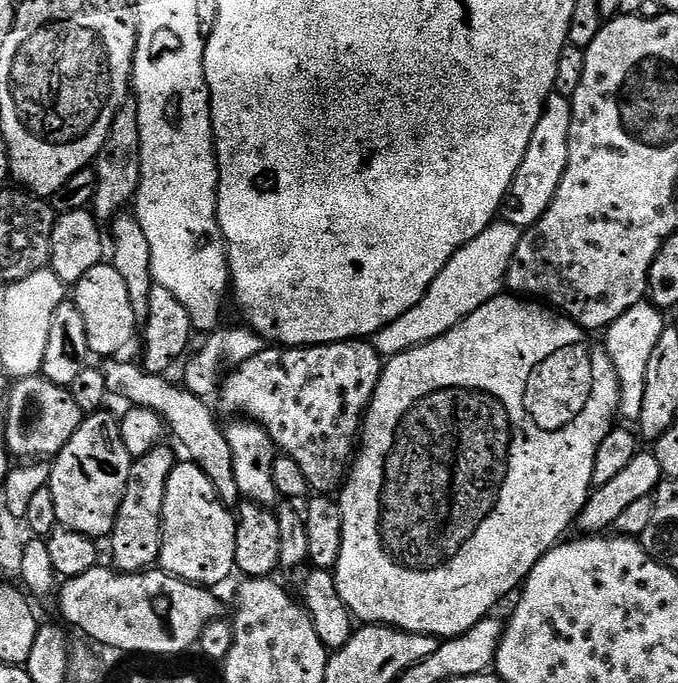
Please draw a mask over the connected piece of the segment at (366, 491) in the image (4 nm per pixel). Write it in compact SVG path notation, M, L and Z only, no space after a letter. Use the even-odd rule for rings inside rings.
M501 294L486 302L458 326L437 340L391 357L385 363L362 425L362 439L354 463L338 496L342 514L342 554L334 575L342 602L364 624L389 624L416 634L451 638L466 634L503 596L523 585L534 566L565 539L564 531L577 523L593 489L594 458L602 438L612 431L620 410L620 383L603 343L591 340L589 329L528 298Z

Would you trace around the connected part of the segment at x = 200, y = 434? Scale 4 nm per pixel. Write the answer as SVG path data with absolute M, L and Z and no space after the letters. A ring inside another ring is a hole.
M116 358L105 363L102 371L108 377L108 391L114 397L121 396L129 400L129 405L138 408L149 408L164 417L165 425L180 439L182 447L188 451L187 459L198 465L210 478L218 498L229 510L241 503L238 481L234 479L234 454L230 454L230 442L226 442L226 428L216 421L207 399L195 396L179 383L171 384L167 375L156 376L139 363L127 364L124 358Z

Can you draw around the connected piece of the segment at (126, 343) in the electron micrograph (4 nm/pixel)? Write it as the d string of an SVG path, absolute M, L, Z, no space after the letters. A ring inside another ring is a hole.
M102 262L94 266L94 270L74 285L74 301L81 311L86 324L86 334L89 335L89 346L97 357L116 358L132 344L132 339L138 336L138 321L134 314L134 306L130 306L130 293L126 291L126 281L111 262Z

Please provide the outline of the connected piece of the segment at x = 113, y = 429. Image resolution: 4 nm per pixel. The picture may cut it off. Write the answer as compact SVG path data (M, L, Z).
M97 410L85 415L70 442L66 442L64 449L56 453L50 464L52 476L47 487L54 494L57 525L74 530L83 536L111 537L112 527L118 518L118 510L122 506L122 498L126 494L126 486L130 482L133 463L134 457L126 450L126 442L122 442L119 419L115 415L112 417L108 410Z

